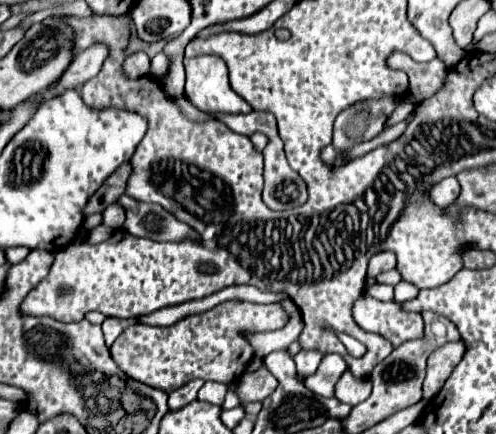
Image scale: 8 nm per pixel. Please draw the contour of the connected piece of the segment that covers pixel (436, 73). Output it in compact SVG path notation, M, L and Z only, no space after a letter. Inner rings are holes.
M395 52L389 58L389 66L401 68L407 72L409 88L411 88L409 96L413 102L421 102L421 100L433 96L441 88L445 76L447 76L447 66L439 58L435 58L431 62L415 62L409 56Z

